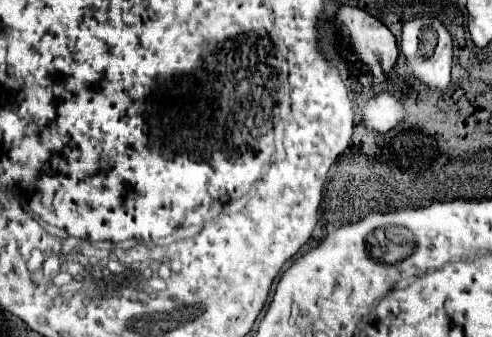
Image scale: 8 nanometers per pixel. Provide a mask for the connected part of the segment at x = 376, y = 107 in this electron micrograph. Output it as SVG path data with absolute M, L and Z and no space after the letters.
M381 90L375 98L367 100L363 108L363 124L381 134L399 126L403 122L403 116L405 116L403 96L399 96L397 92Z

